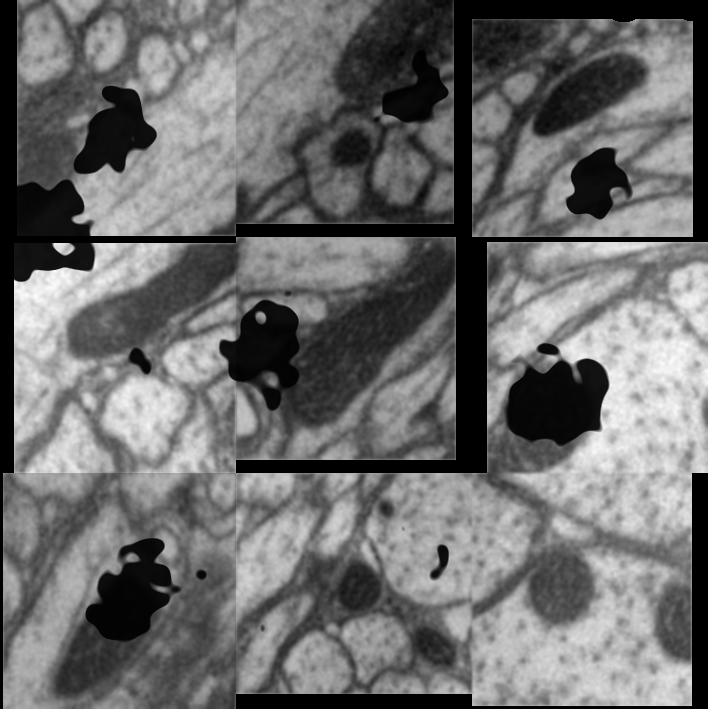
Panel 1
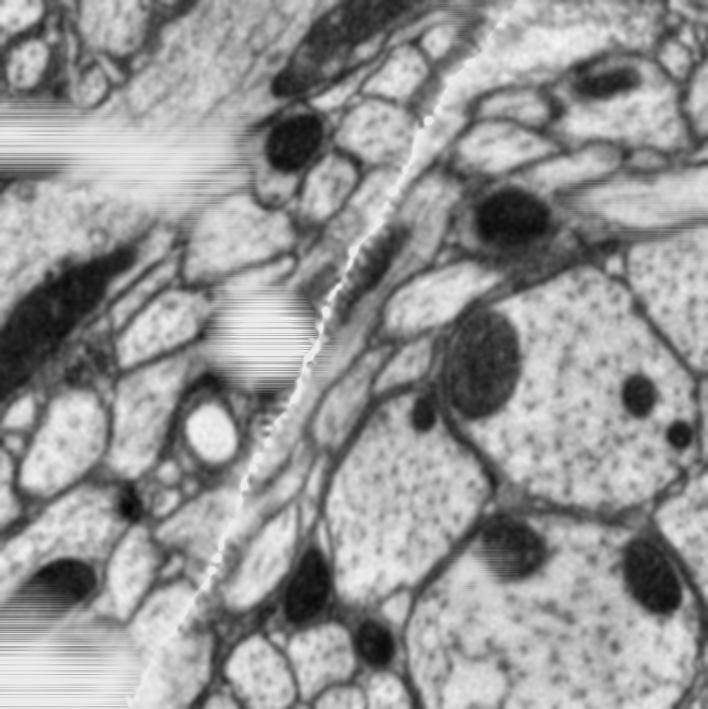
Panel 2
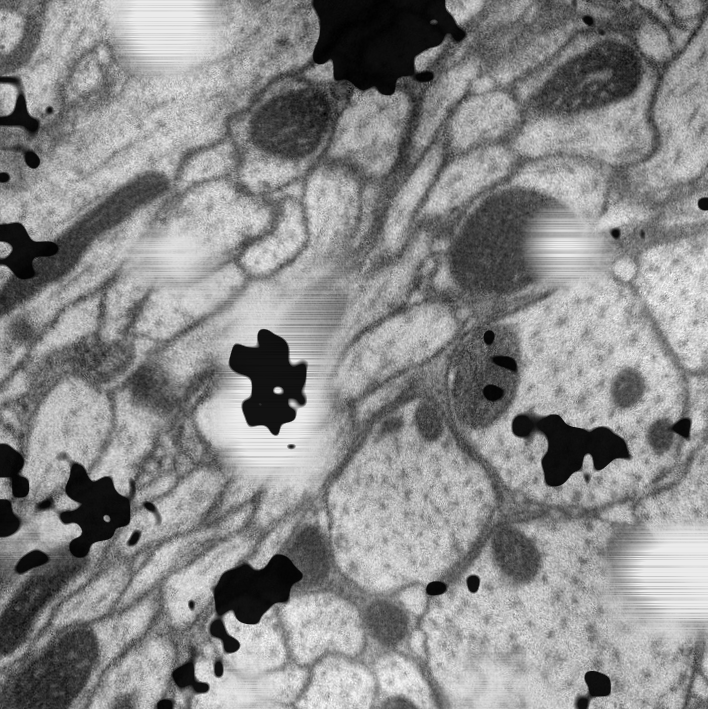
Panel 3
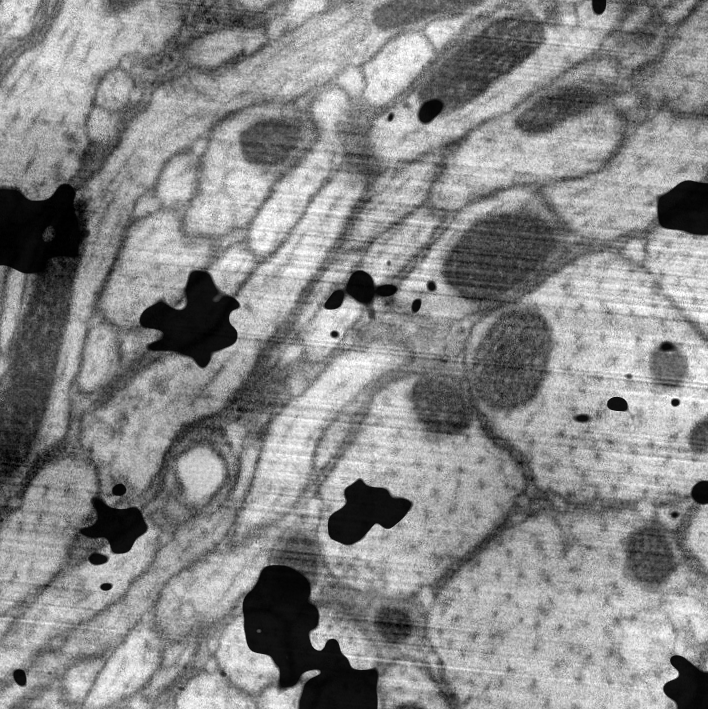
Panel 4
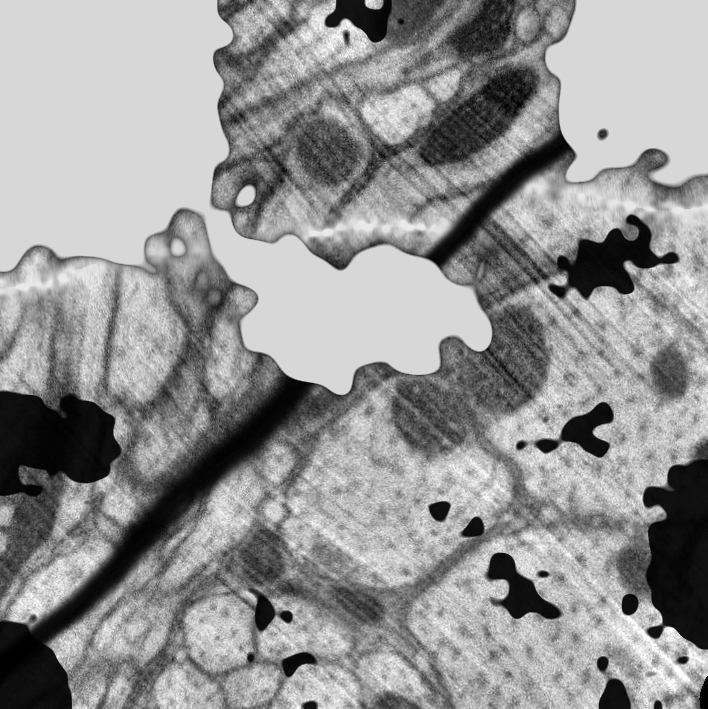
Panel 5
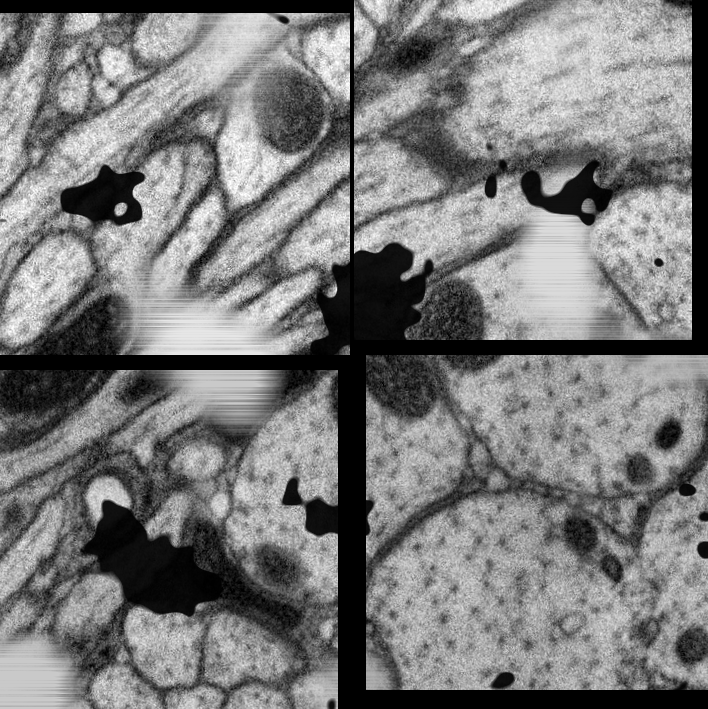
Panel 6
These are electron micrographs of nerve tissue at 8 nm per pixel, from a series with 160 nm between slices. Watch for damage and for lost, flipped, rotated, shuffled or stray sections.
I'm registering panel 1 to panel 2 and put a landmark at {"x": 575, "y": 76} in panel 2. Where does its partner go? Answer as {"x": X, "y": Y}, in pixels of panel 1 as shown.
{"x": 616, "y": 130}

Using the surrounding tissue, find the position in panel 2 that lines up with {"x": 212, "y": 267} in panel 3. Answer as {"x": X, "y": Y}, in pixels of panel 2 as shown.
{"x": 206, "y": 287}

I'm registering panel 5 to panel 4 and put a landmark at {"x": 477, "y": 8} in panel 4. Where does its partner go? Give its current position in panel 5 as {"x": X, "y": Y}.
{"x": 477, "y": 63}

